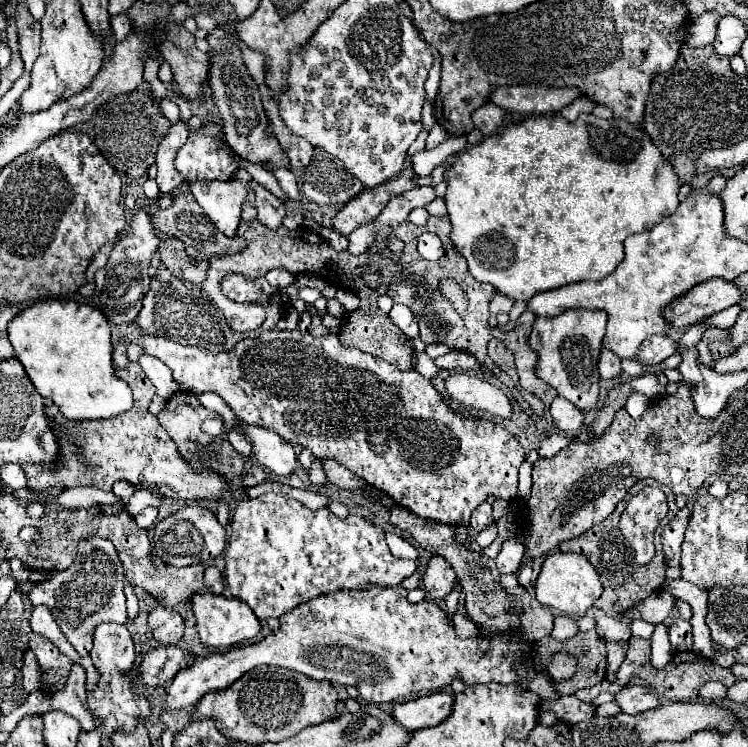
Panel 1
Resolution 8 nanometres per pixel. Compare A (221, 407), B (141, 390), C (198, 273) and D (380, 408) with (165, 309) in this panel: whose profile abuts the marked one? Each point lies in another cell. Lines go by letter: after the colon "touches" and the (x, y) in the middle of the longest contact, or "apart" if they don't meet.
A: apart
B: apart
C: touches (188, 282)
D: touches (195, 345)

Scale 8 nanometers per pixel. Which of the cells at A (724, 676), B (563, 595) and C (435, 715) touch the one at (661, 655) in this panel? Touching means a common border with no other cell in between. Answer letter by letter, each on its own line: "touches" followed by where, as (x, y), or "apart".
A: touches (664, 667)
B: apart
C: apart

